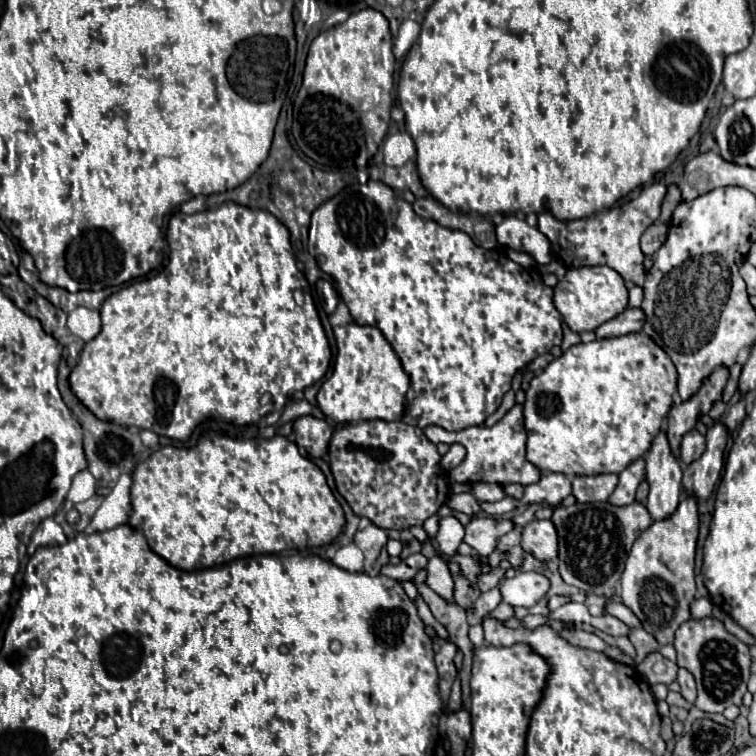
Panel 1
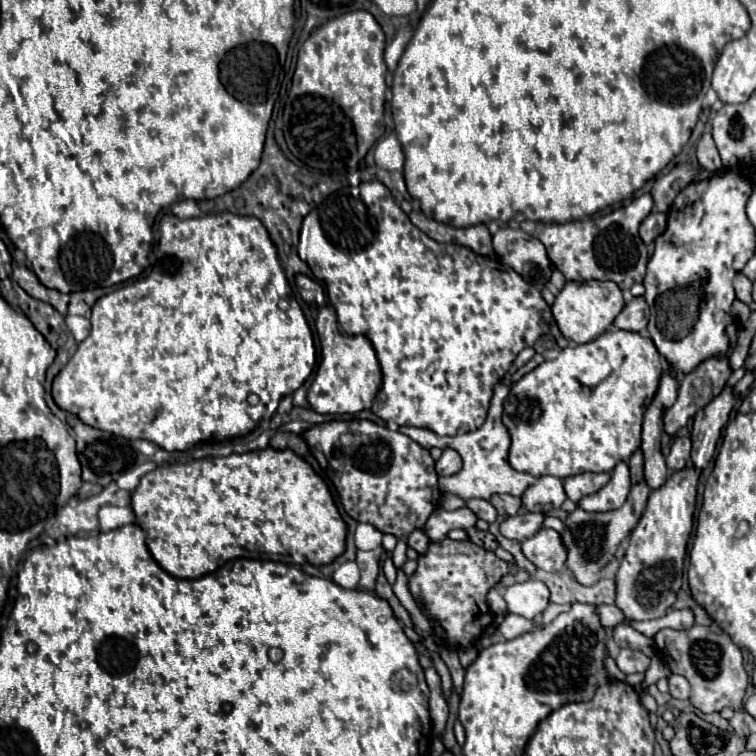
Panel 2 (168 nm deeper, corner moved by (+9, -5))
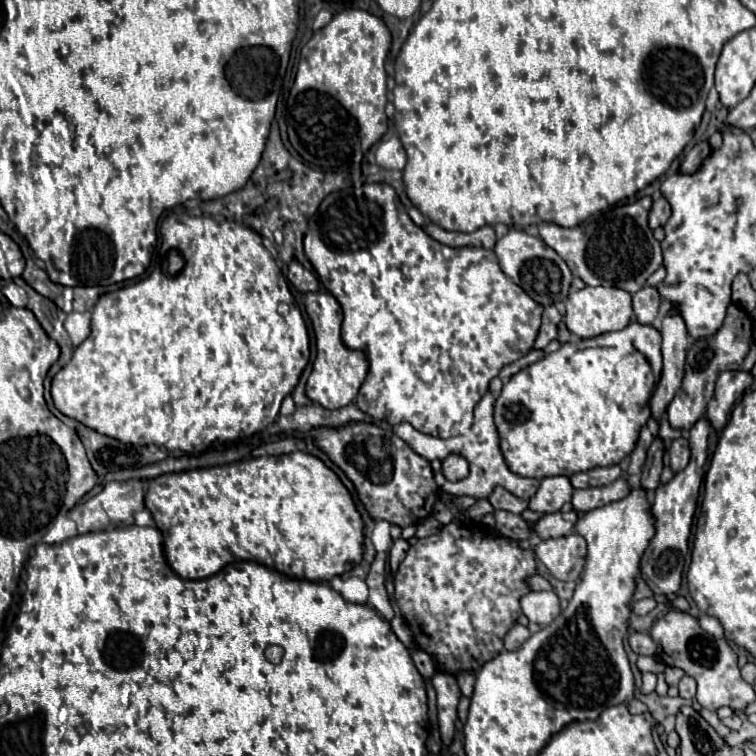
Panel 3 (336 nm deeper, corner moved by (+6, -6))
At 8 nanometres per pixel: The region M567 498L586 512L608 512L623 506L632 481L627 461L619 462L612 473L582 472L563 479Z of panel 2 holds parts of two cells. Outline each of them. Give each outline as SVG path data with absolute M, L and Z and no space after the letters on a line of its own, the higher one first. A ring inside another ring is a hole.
M627 461L619 462L612 469L610 481L598 492L582 496L577 505L586 512L599 513L616 510L626 502L632 485Z
M582 472L582 474L565 478L563 479L563 485L567 498L577 503L582 496L598 492L610 481L610 477L611 473Z

